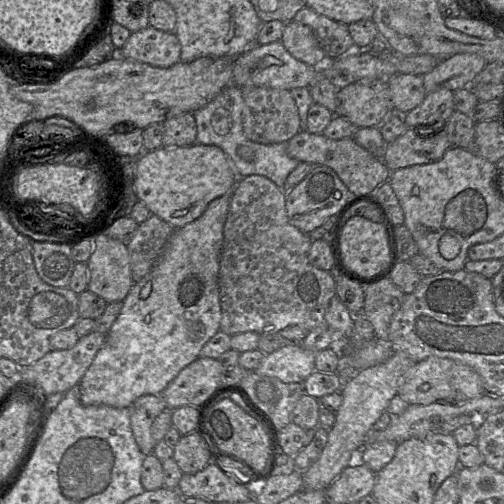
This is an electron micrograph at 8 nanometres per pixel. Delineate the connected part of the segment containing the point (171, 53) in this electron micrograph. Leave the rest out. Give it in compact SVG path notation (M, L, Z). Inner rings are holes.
M148 26L132 32L118 55L152 66L168 68L180 61L181 44L173 32Z

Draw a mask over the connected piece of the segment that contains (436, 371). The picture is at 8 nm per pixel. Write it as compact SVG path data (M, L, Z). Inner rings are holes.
M430 356L414 363L401 378L397 395L410 404L429 405L438 400L464 403L485 393L481 377L470 367L448 358Z

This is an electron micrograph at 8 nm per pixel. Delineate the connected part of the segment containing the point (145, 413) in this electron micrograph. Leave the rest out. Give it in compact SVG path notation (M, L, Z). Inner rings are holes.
M144 395L130 407L130 422L134 438L144 456L153 453L156 442L151 435L154 419L168 410L160 395Z

